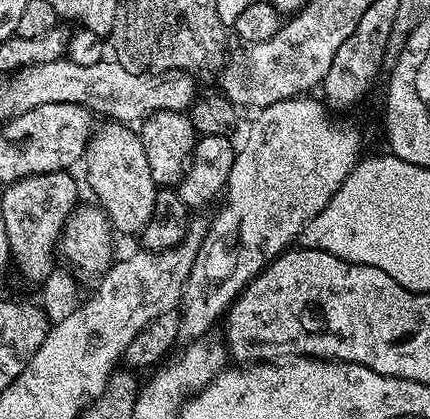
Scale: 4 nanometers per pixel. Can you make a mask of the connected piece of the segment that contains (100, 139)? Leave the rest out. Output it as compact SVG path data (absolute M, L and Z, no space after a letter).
M109 120L103 124L85 147L83 166L87 168L87 182L96 196L94 199L108 215L110 225L120 235L136 235L150 222L159 187L152 179L140 135L126 123Z

